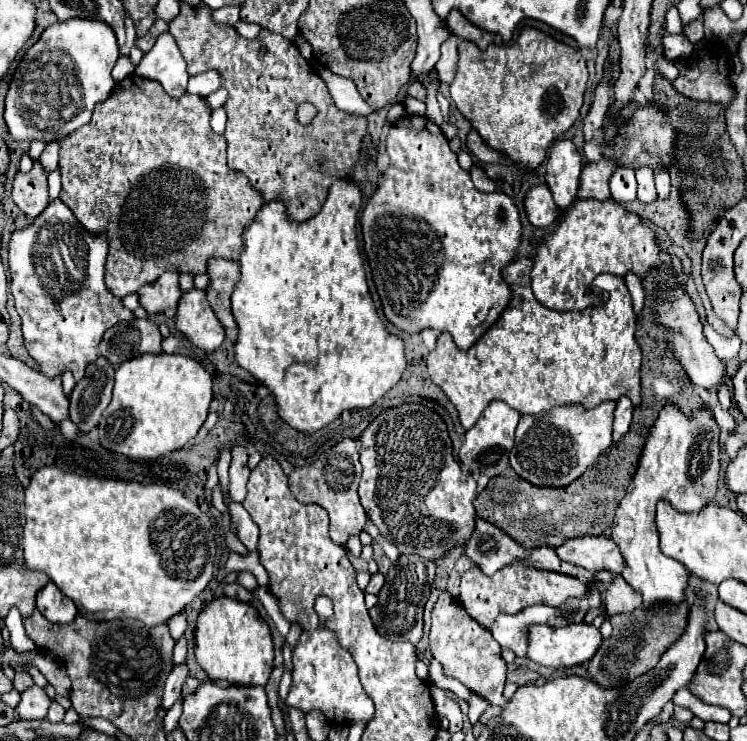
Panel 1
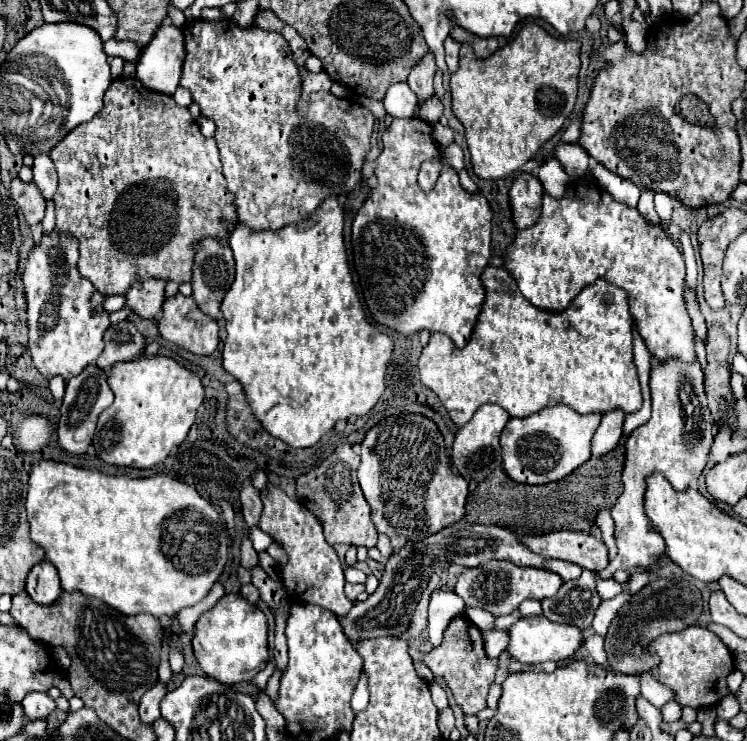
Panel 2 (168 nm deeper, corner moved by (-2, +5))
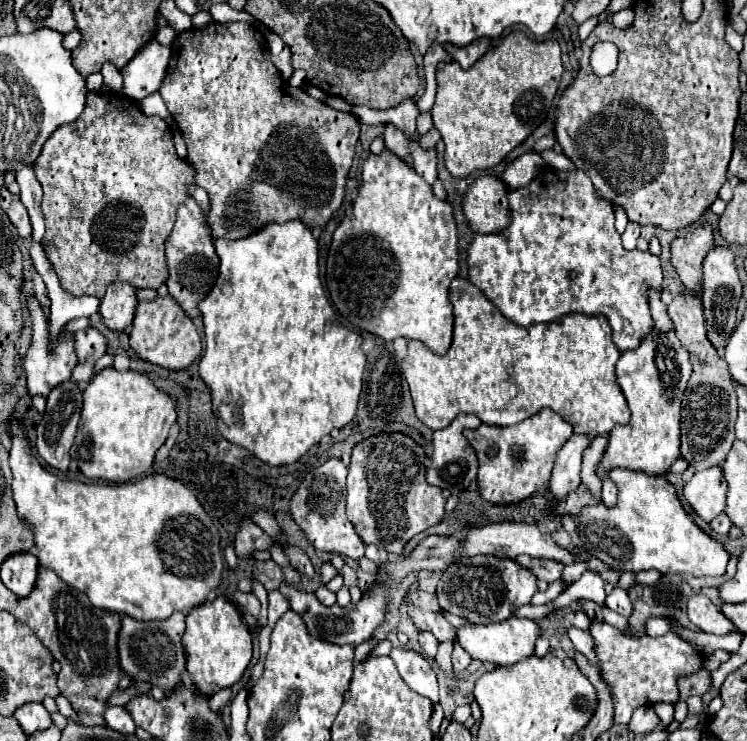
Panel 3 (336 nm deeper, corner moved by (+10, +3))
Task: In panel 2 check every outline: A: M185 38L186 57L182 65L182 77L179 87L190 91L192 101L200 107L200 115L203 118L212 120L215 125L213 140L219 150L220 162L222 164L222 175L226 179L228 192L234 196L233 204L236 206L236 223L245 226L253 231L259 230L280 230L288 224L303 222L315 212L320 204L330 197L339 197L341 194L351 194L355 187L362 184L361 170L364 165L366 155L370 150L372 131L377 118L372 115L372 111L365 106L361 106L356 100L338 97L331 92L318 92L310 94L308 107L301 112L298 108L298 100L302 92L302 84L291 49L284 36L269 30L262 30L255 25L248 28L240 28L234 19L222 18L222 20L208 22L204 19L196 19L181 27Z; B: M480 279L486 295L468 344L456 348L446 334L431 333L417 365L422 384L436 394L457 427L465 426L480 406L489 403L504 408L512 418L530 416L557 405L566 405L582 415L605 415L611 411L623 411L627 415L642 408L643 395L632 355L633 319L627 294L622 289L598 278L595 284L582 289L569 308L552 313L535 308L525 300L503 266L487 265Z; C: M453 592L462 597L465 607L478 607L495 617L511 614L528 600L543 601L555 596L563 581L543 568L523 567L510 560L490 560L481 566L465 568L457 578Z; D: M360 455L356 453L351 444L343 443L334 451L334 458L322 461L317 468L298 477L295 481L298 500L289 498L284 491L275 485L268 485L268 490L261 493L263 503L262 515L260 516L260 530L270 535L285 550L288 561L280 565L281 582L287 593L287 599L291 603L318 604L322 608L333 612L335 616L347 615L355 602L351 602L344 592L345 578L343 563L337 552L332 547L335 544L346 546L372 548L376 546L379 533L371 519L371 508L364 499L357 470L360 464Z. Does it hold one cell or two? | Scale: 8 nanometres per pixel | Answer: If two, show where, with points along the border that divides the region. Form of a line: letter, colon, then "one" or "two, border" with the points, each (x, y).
A: one
B: one
C: one
D: two, border (297, 500), (307, 507), (317, 519), (324, 538), (331, 546)

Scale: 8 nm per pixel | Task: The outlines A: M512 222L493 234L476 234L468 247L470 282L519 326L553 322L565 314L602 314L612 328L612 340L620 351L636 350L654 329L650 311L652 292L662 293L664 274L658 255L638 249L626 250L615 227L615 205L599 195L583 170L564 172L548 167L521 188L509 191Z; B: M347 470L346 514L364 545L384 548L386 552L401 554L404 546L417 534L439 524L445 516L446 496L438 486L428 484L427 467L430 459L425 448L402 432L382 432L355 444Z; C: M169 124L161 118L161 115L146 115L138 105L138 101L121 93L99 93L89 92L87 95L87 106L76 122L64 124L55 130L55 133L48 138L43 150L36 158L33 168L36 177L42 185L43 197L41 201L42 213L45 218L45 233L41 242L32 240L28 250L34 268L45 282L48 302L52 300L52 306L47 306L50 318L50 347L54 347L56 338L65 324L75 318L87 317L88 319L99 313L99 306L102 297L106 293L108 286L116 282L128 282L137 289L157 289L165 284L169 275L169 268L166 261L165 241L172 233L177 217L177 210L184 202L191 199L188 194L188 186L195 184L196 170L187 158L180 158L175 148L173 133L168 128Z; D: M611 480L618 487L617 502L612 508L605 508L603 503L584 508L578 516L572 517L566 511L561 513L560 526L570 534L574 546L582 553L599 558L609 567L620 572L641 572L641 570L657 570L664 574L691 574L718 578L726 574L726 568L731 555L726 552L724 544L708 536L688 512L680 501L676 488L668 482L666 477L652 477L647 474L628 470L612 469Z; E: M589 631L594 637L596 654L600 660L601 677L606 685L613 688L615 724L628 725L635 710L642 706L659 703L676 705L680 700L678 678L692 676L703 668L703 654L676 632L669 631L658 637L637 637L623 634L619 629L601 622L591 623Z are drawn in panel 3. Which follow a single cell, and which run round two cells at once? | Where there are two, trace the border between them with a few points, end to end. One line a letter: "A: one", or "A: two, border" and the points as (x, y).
A: one
B: one
C: two, border (41, 242), (50, 268), (63, 289), (74, 296), (90, 294), (101, 298)
D: one
E: one

